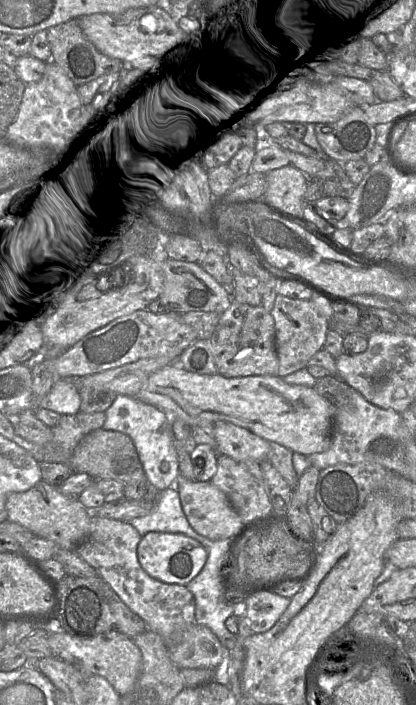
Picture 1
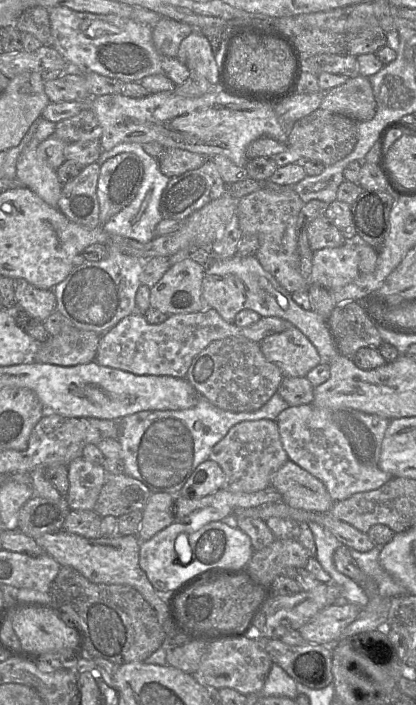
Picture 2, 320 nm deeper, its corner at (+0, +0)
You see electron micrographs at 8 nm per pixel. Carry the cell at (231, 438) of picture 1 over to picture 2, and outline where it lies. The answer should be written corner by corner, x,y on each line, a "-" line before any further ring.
291,460
274,474
271,487
293,508
330,513
335,503
322,481

